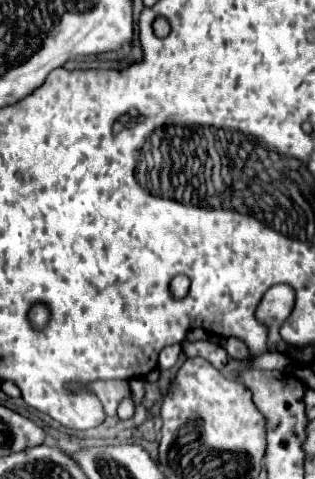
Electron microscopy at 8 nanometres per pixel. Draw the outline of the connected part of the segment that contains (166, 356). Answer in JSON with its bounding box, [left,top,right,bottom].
[159,344,181,370]

